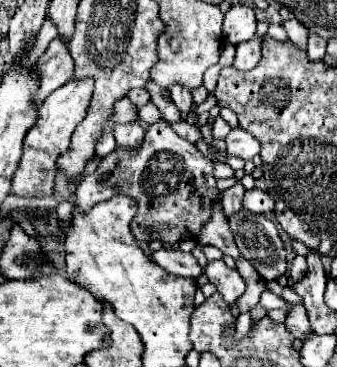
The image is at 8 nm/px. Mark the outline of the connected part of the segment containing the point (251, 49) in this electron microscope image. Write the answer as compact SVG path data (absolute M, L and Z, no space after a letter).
M255 33L253 39L237 45L237 57L235 57L233 67L241 71L253 69L259 63L259 57L261 57L261 37Z

